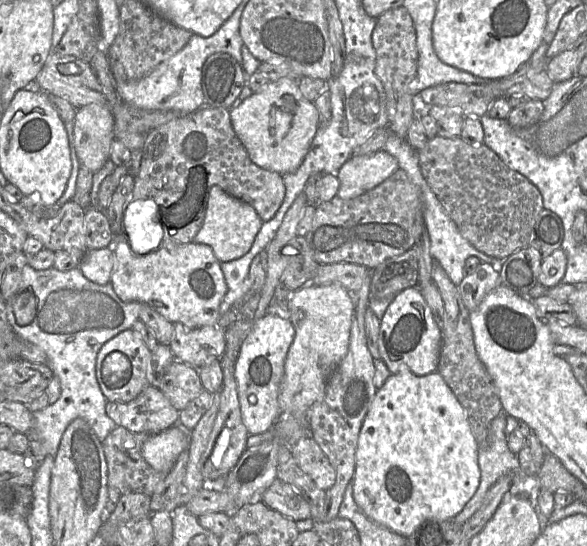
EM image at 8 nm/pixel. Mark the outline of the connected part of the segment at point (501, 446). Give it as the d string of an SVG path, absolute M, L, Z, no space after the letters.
M501 412L491 422L487 448L480 448L478 451L478 466L480 470L479 486L463 510L452 519L453 526L462 527L463 524L473 516L482 504L487 491L499 478L505 474L522 473L517 454L511 452L508 447L507 437L505 434L506 415L507 414L505 412Z

